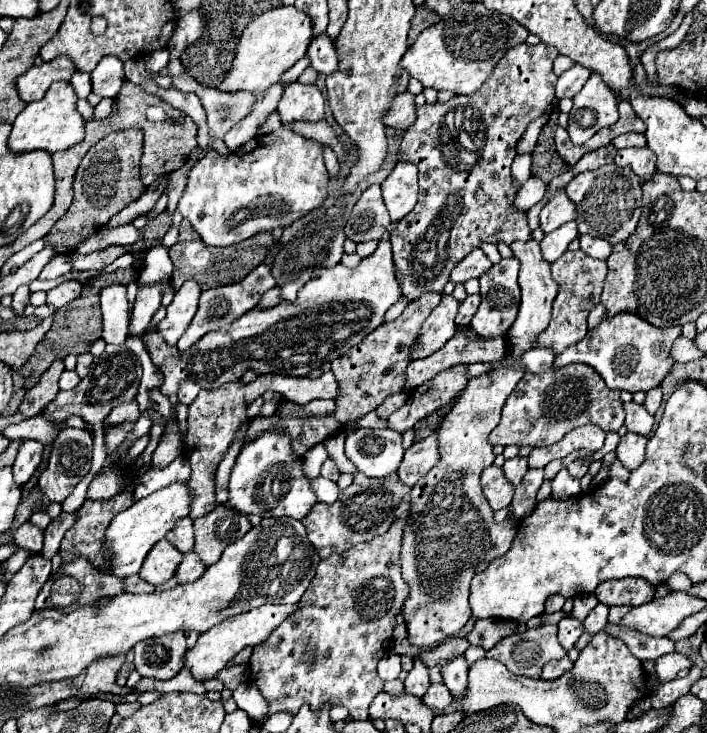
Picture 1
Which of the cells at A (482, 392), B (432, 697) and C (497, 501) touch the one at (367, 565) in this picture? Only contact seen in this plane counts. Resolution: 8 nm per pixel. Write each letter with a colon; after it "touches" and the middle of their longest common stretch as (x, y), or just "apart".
A: touches (399, 555)
B: apart
C: apart

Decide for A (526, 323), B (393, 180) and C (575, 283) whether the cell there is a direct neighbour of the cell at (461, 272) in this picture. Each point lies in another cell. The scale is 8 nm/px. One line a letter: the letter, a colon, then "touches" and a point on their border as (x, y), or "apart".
A: apart
B: apart
C: apart

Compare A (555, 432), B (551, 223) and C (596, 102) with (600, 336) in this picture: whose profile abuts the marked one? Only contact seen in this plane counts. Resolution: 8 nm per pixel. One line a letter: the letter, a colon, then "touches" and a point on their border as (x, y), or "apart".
A: touches (592, 368)
B: apart
C: apart

